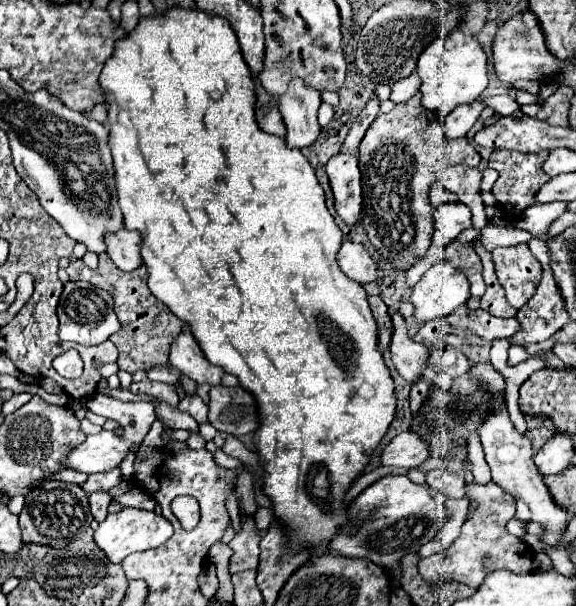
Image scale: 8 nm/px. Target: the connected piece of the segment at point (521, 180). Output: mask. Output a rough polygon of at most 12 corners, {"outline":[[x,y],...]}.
{"outline":[[495,150],[493,194],[511,214],[535,202],[547,152]]}

